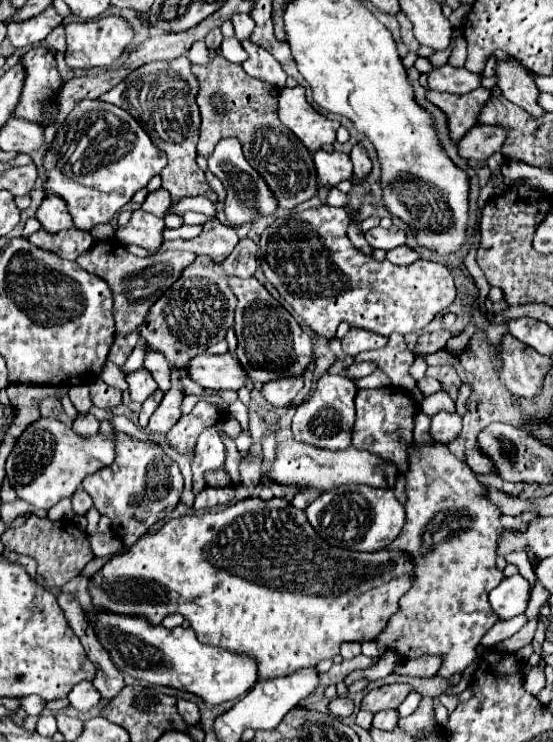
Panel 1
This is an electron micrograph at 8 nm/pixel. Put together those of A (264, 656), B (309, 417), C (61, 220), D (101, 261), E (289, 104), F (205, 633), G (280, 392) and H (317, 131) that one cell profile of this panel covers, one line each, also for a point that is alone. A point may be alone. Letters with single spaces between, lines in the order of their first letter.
A F
B
C
D
E H
G

